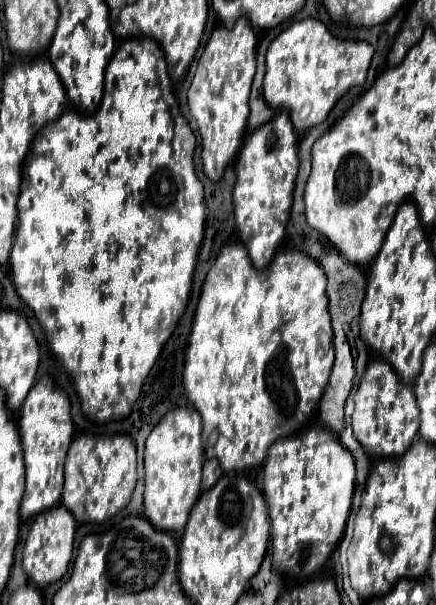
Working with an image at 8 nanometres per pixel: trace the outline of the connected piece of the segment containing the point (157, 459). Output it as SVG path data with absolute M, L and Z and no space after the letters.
M193 406L169 410L145 442L145 518L161 532L183 532L189 512L201 494L203 466L201 416Z

